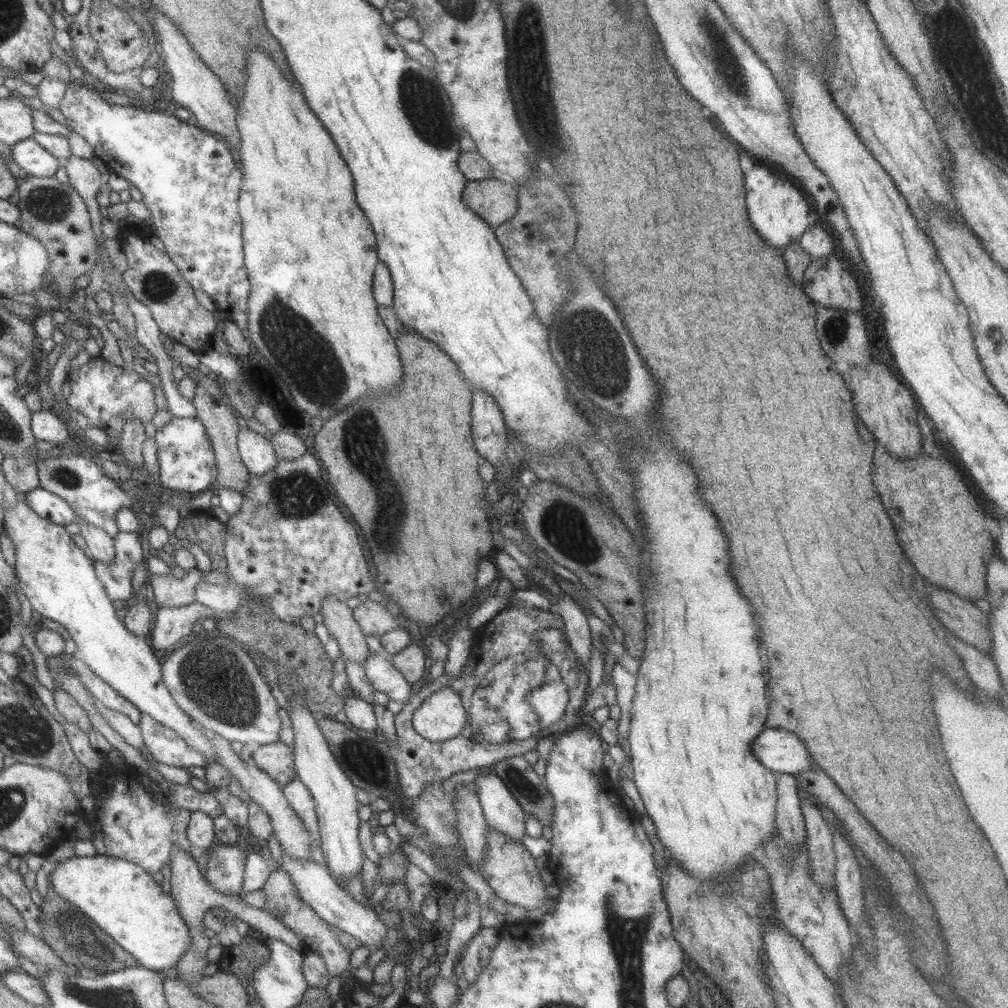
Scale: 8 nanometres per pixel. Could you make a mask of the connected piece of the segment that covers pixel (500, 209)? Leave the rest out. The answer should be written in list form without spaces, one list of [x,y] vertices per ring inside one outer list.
[[[498,176],[484,180],[467,181],[466,188],[463,190],[463,200],[493,229],[514,217],[519,203],[516,187],[512,184],[507,184],[505,181],[501,181],[498,179]]]

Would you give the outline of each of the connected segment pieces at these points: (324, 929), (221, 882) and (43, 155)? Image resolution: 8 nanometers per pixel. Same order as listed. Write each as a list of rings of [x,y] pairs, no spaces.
[[[273,869],[269,879],[265,882],[261,890],[266,896],[265,910],[268,910],[276,920],[283,922],[283,924],[298,937],[310,937],[310,939],[314,939],[314,943],[318,945],[316,953],[324,959],[330,978],[348,971],[351,958],[350,952],[348,952],[348,950],[340,944],[340,940],[334,936],[331,925],[325,920],[322,920],[322,918],[314,912],[314,909],[309,904],[306,904],[306,902],[303,902],[297,895],[297,886],[284,869]]]
[[[247,837],[237,844],[215,844],[209,851],[206,880],[222,894],[242,894],[243,870],[248,848],[253,845]]]
[[[32,137],[12,145],[11,154],[15,163],[24,172],[35,177],[54,177],[58,168],[63,164]]]

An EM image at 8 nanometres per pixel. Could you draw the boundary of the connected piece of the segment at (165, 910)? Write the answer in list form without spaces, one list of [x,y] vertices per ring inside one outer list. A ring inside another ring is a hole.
[[[74,855],[65,862],[60,862],[49,873],[49,883],[68,904],[96,922],[122,949],[126,950],[142,967],[161,973],[174,968],[178,960],[192,946],[192,935],[184,919],[178,914],[174,899],[162,891],[162,885],[154,881],[141,866],[123,858],[106,855]]]

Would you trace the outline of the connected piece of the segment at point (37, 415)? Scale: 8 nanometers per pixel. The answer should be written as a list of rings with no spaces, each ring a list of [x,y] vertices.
[[[42,408],[32,413],[31,429],[34,438],[54,442],[58,448],[68,438],[69,425],[61,414],[51,408]]]

